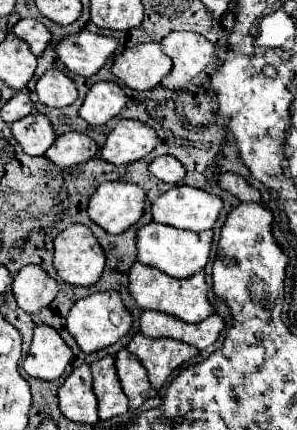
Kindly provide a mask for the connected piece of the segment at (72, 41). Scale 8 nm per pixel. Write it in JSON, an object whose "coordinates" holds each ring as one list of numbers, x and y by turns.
{"coordinates":[[82,30,64,38,56,46,56,54,66,64,68,70,90,78,108,62,116,48,118,48,116,38]]}

